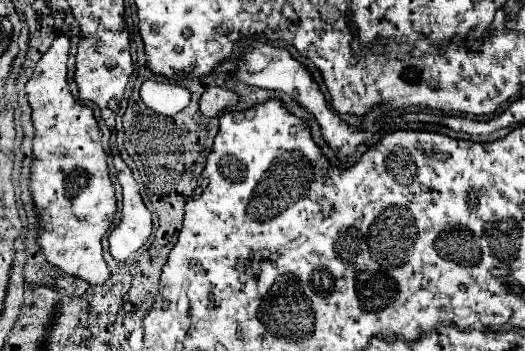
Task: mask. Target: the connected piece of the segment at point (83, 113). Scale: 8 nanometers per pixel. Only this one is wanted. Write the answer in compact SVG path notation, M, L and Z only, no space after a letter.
M55 38L51 48L35 64L33 76L25 86L35 128L29 188L39 220L37 244L49 264L91 286L101 286L109 278L101 238L113 222L117 198L95 114L81 100L73 98L69 90L67 54L69 38Z

